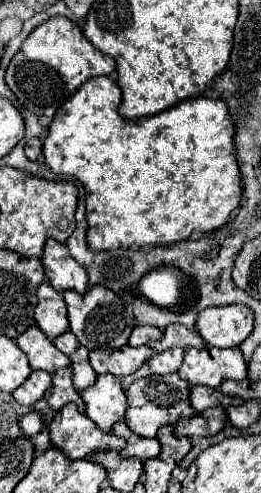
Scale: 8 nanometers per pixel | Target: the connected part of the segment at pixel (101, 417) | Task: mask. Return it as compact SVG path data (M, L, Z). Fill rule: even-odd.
M100 374L96 384L82 390L82 400L86 402L86 416L104 432L110 432L116 422L124 420L126 394L112 374Z

